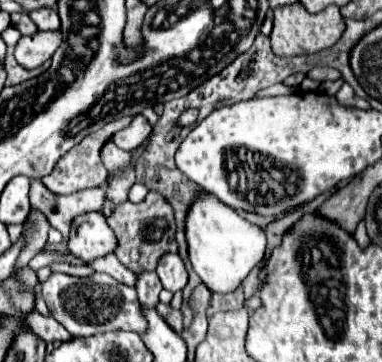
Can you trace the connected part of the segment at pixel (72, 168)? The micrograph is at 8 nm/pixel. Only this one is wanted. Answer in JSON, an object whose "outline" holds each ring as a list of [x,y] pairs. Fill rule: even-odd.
{"outline":[[[122,117],[114,123],[108,123],[106,127],[102,127],[100,131],[96,133],[90,133],[88,137],[84,137],[76,147],[72,147],[66,155],[62,155],[62,159],[58,159],[54,171],[46,177],[42,177],[42,183],[52,191],[52,193],[58,193],[58,195],[68,195],[68,193],[74,193],[74,191],[82,191],[82,189],[90,189],[90,187],[102,187],[104,181],[106,181],[106,167],[102,165],[102,159],[100,159],[100,149],[102,145],[116,133],[120,131],[122,127],[126,127],[130,123],[130,117]]]}

